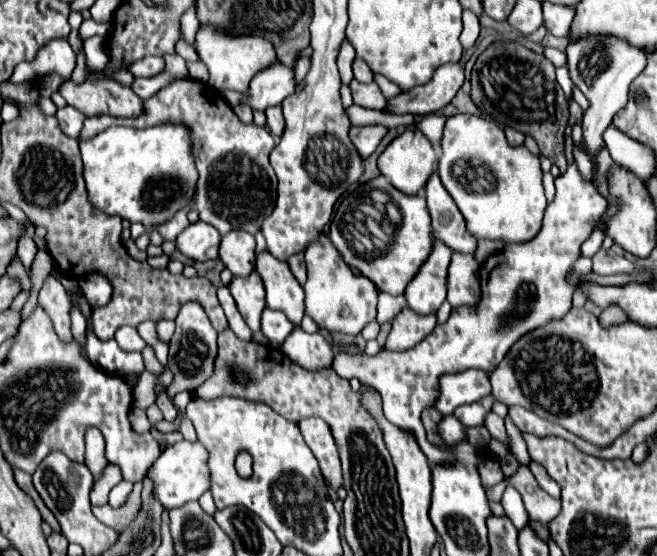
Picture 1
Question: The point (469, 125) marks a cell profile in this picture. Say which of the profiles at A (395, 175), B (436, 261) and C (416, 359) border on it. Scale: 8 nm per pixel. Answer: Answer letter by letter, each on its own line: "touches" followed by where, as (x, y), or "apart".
A: touches (436, 161)
B: apart
C: touches (534, 235)

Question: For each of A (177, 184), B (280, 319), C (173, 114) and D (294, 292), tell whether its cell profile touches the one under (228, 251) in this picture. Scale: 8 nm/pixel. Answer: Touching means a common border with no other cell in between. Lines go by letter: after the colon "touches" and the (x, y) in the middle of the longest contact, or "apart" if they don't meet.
A: apart
B: apart
C: touches (237, 230)
D: touches (254, 262)

